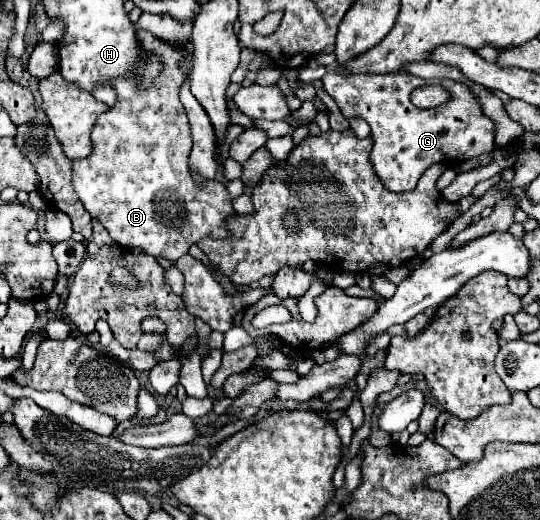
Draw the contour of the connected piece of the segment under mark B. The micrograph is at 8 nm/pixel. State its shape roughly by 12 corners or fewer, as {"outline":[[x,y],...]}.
{"outline":[[191,47],[163,59],[73,161],[85,209],[121,247],[177,261],[225,237],[223,183],[197,189],[179,87]]}

